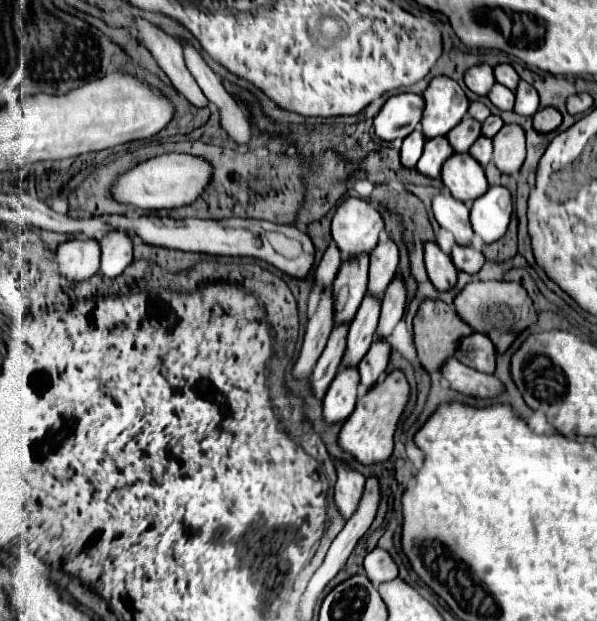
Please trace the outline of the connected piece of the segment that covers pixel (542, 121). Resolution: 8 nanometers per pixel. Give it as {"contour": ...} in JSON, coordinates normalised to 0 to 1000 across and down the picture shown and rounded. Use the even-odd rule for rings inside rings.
{"contour":[[[905,174],[894,184],[894,209],[918,216],[941,200],[941,184],[931,174]]]}

